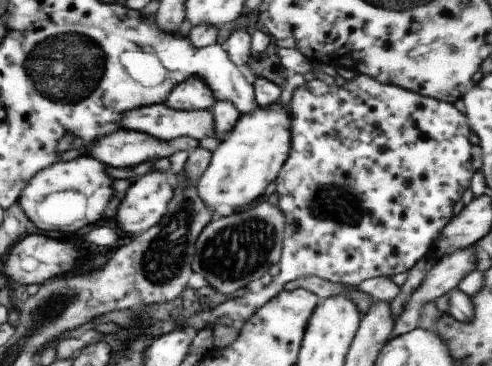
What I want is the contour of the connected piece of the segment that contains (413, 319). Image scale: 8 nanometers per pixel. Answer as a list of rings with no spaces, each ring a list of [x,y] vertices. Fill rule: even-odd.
[[[474,245],[440,256],[436,264],[434,264],[434,268],[428,270],[428,274],[426,274],[426,278],[422,280],[422,284],[416,285],[413,288],[410,300],[404,304],[404,312],[402,312],[398,318],[393,318],[391,338],[408,334],[408,332],[414,330],[418,326],[420,318],[419,311],[424,308],[424,305],[436,300],[436,298],[440,298],[440,296],[444,296],[444,294],[450,292],[452,288],[457,288],[460,280],[472,271],[476,271],[476,250],[474,250]]]

